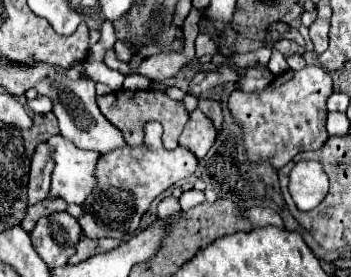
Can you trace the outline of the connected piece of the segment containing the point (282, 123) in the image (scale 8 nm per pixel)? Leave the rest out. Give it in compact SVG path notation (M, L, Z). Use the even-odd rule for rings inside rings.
M304 67L302 71L288 69L286 73L278 75L270 83L270 87L262 93L234 91L228 99L228 107L244 131L244 147L246 147L246 155L250 157L250 161L268 161L274 169L280 169L300 151L320 149L328 139L324 125L326 125L326 113L328 113L326 99L330 95L332 95L332 77L322 67Z

